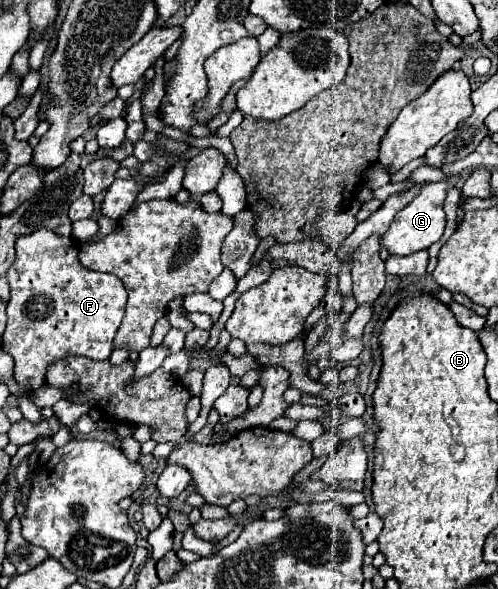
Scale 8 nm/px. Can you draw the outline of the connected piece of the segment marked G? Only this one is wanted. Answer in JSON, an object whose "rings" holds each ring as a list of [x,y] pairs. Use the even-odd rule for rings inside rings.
{"rings":[[[431,182],[427,186],[423,186],[423,190],[419,192],[419,196],[415,196],[391,222],[387,234],[381,238],[381,244],[389,250],[389,254],[399,254],[399,256],[407,256],[419,250],[429,248],[433,242],[437,242],[443,236],[447,218],[443,212],[443,200],[445,200],[445,190],[447,190],[449,182]]]}

